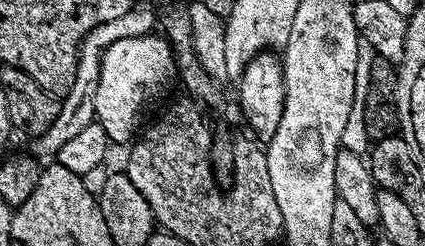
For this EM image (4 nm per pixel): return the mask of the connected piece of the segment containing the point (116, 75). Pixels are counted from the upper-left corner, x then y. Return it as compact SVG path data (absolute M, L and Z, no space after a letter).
M149 32L143 37L120 39L103 53L102 69L93 95L92 113L96 124L104 127L106 138L112 143L129 142L139 132L138 120L142 112L165 91L170 76L175 76L174 51L170 42L165 36L154 36L153 32Z

